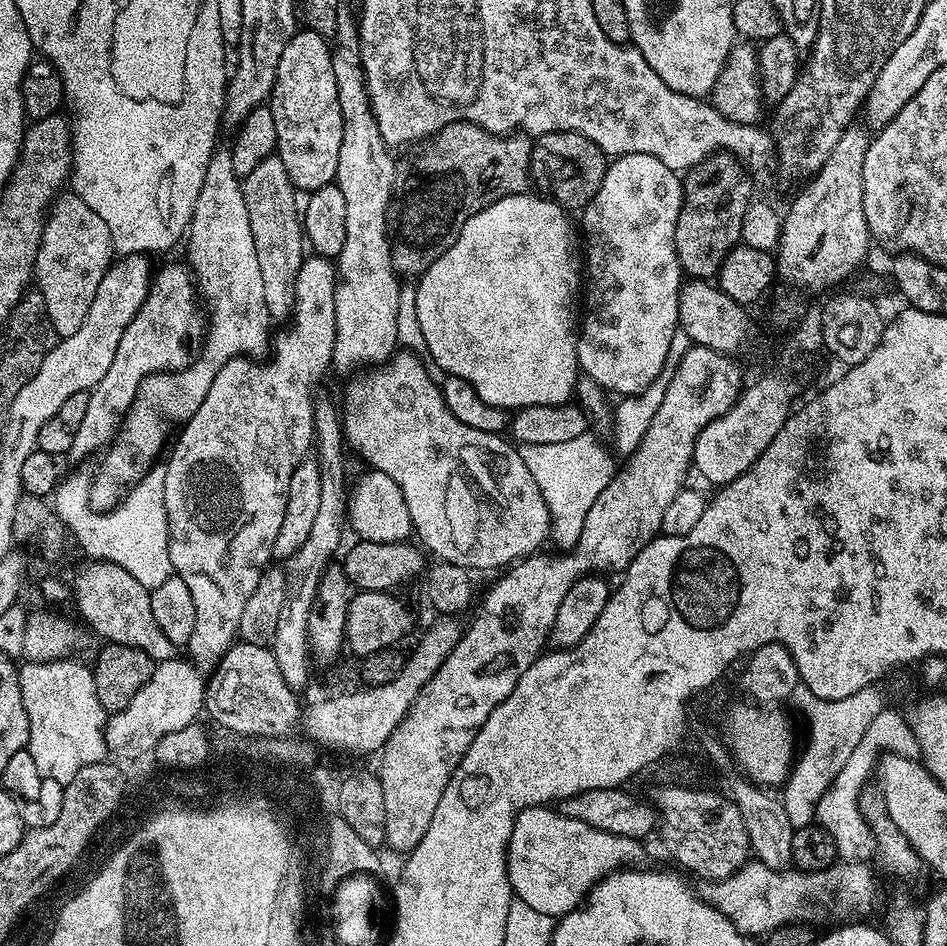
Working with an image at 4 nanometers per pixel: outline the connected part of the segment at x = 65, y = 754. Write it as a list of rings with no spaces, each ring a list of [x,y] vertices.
[[[75,660],[25,661],[19,667],[22,702],[30,720],[27,749],[42,778],[62,785],[83,766],[99,764],[108,754],[104,734],[108,713],[98,700],[91,667]]]

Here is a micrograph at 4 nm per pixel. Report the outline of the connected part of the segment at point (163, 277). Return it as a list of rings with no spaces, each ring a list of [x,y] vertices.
[[[181,266],[181,268],[164,268],[155,273],[152,277],[152,285],[150,290],[146,294],[146,298],[142,302],[142,306],[138,310],[138,314],[134,314],[134,318],[128,326],[124,328],[124,333],[122,338],[118,341],[118,350],[114,353],[114,362],[110,362],[110,370],[106,370],[105,376],[102,378],[102,382],[98,382],[93,386],[93,388],[88,392],[88,402],[86,404],[86,415],[83,416],[82,422],[78,426],[78,430],[74,434],[74,443],[70,445],[70,450],[66,454],[67,459],[72,460],[84,460],[87,458],[91,452],[99,453],[101,449],[105,447],[115,437],[124,415],[128,413],[128,408],[134,402],[134,398],[138,394],[138,390],[142,386],[142,382],[146,377],[152,376],[155,372],[176,372],[179,368],[186,368],[193,360],[196,359],[202,345],[204,342],[204,337],[206,335],[206,312],[202,307],[201,297],[198,295],[198,284],[194,279],[191,271],[187,267]]]

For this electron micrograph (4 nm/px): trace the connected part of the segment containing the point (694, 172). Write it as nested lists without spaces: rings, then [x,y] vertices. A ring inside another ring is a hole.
[[[724,154],[710,156],[683,173],[684,205],[674,230],[674,246],[680,267],[689,277],[697,280],[715,277],[728,251],[741,243],[742,214],[754,196],[747,175],[735,159]]]

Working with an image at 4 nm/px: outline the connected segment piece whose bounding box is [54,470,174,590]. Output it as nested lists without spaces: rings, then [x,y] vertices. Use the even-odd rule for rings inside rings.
[[[153,470],[123,493],[115,508],[94,510],[90,504],[92,476],[72,472],[57,484],[54,493],[54,511],[73,537],[81,536],[88,543],[88,556],[96,560],[109,560],[133,578],[138,578],[148,589],[162,586],[166,578],[174,575],[168,549],[168,519],[164,501],[163,471]]]

